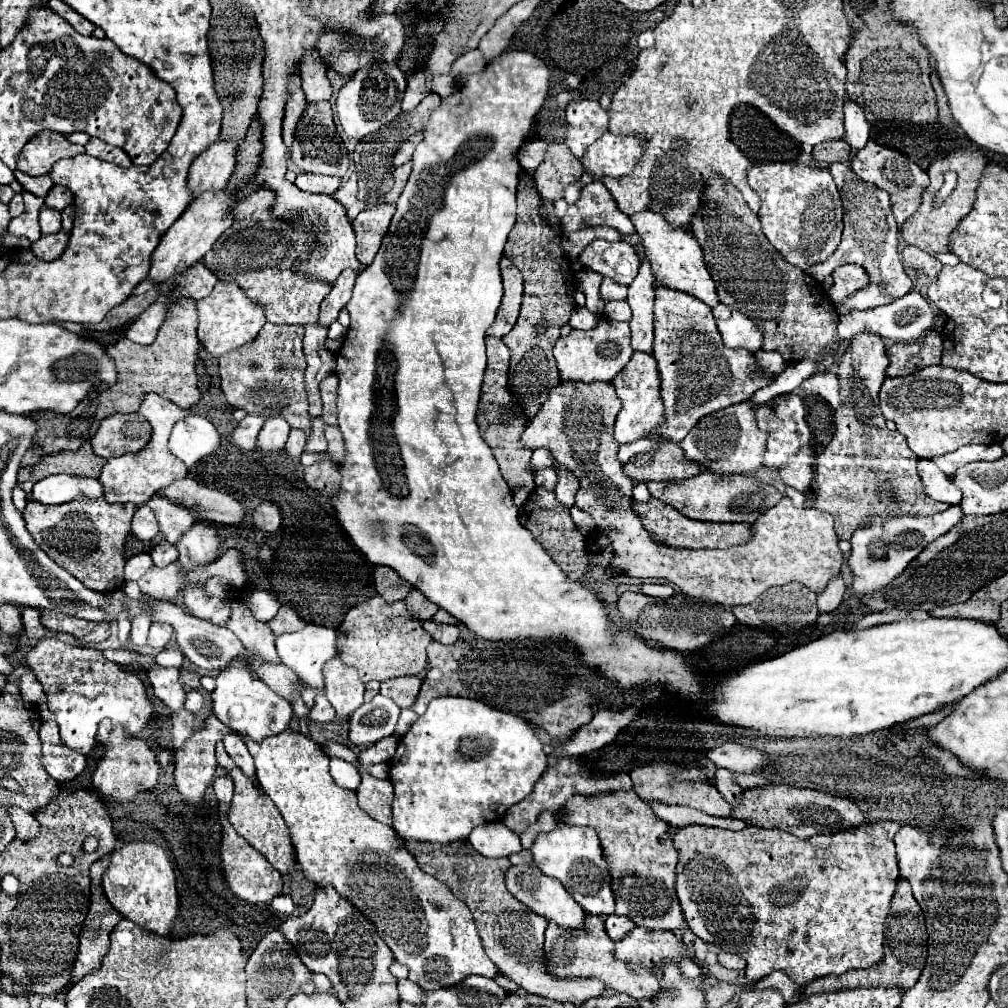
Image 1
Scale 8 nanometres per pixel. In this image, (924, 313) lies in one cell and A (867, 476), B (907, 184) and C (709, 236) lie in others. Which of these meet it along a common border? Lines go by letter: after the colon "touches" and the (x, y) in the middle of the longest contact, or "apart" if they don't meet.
A: touches (865, 331)
B: apart
C: touches (836, 330)

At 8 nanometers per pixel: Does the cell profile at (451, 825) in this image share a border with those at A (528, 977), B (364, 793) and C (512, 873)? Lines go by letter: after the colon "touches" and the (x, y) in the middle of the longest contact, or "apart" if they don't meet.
A: touches (435, 842)
B: touches (392, 800)
C: apart

